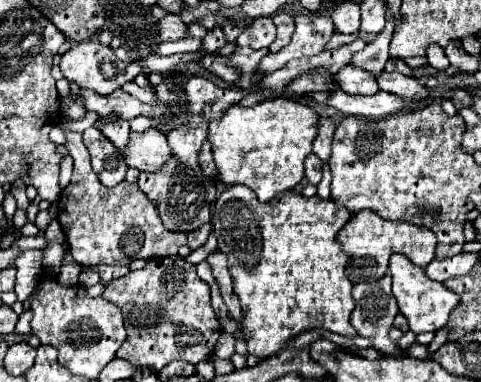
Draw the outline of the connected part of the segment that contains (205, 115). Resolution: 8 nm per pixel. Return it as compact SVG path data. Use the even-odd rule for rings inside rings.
M193 76L185 84L185 94L189 100L189 104L185 106L185 114L177 116L177 126L167 134L169 146L175 156L171 160L167 160L167 164L157 174L141 172L139 182L137 182L139 190L157 206L163 226L169 232L193 232L195 228L209 224L209 220L211 220L209 204L211 204L211 200L215 200L217 188L213 186L213 182L209 182L205 178L205 174L199 168L199 160L197 160L199 150L203 146L203 140L207 138L209 122L219 120L231 104L237 104L247 94L247 90L221 88L207 78Z

